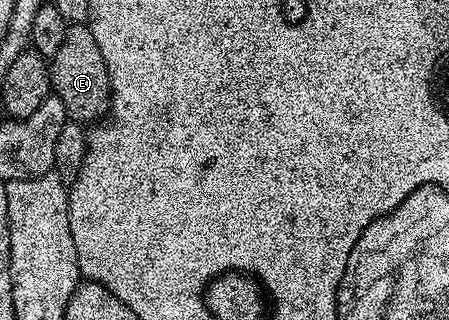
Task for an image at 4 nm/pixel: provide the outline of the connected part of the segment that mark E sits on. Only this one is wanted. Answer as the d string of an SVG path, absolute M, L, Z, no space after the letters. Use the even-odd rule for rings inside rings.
M89 24L70 25L67 28L64 43L60 43L56 55L49 58L48 72L53 96L64 103L64 111L71 122L97 123L109 114L110 76Z

